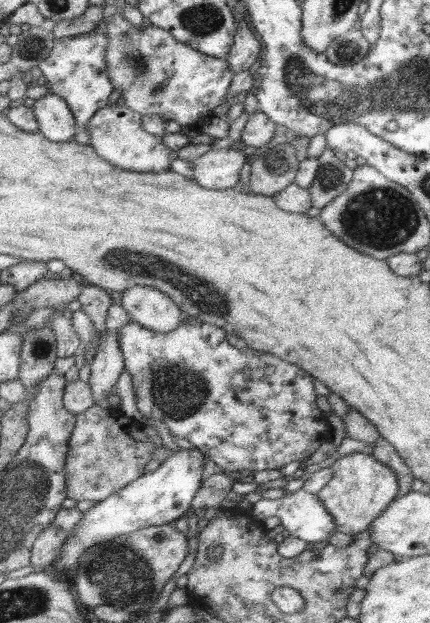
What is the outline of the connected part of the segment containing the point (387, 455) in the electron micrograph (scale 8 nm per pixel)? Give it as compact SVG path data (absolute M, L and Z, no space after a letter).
M379 437L372 448L369 450L370 454L377 458L378 462L390 467L396 477L398 477L398 485L400 485L398 496L404 496L411 490L412 481L414 478L410 474L408 466L404 464L403 458L397 454L397 451L384 438Z

